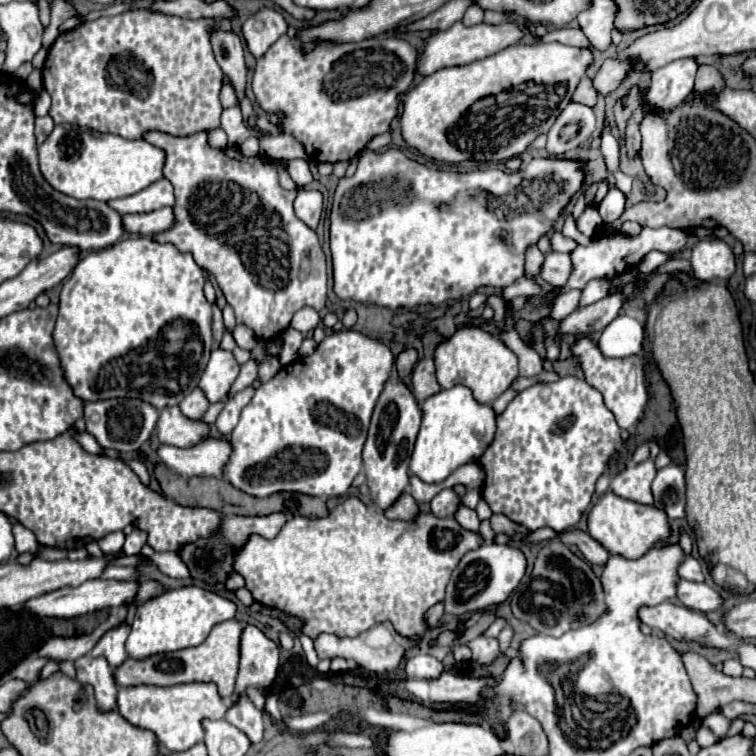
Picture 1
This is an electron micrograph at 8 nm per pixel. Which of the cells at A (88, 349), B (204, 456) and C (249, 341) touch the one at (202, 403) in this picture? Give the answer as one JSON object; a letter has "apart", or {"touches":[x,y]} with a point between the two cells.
{"A":{"touches":[187,394]},"B":"apart","C":"apart"}

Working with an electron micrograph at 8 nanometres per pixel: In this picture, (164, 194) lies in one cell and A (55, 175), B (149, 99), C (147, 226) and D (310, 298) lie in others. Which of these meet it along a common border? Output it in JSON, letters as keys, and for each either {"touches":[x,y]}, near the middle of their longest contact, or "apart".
{"A":{"touches":[135,192]},"B":"apart","C":{"touches":[147,212]},"D":{"touches":[172,189]}}

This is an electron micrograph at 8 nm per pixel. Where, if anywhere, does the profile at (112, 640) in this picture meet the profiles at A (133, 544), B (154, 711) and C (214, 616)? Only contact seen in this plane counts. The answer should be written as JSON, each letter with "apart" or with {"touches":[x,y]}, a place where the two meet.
{"A":"apart","B":"apart","C":{"touches":[125,643]}}

